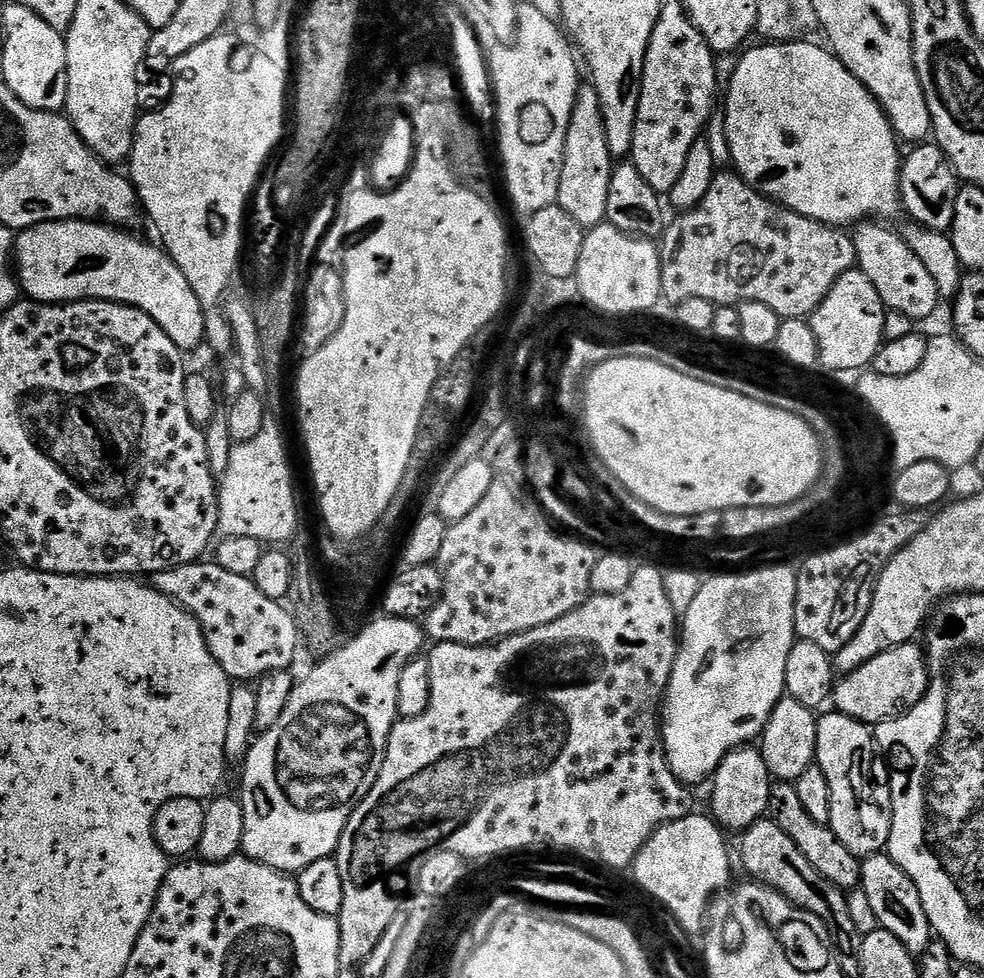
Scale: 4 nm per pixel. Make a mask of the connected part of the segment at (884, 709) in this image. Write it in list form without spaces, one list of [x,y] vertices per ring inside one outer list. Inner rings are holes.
[[[909,642],[878,654],[878,658],[870,658],[870,662],[858,666],[858,670],[841,675],[833,687],[830,700],[835,711],[843,716],[875,726],[914,708],[927,694],[929,679],[930,664],[925,649],[921,645],[919,648],[916,642]]]

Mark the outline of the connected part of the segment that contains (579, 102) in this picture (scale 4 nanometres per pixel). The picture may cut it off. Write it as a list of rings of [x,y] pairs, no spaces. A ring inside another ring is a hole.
[[[581,87],[574,102],[574,114],[570,114],[566,130],[565,154],[562,158],[562,174],[558,186],[558,202],[570,218],[578,221],[586,230],[605,223],[606,198],[610,194],[610,178],[614,158],[610,146],[606,146],[606,122],[602,118],[602,102],[598,102],[598,90]]]

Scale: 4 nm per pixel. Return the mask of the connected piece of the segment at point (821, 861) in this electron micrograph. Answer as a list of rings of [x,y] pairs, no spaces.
[[[776,782],[771,785],[766,816],[774,822],[774,826],[778,826],[778,830],[782,830],[782,834],[786,834],[786,838],[790,838],[790,842],[794,842],[798,850],[802,850],[806,862],[810,862],[810,866],[814,866],[814,870],[818,870],[818,874],[822,874],[826,882],[840,888],[845,894],[852,894],[852,891],[860,888],[861,857],[855,856],[853,852],[846,850],[846,846],[842,846],[842,842],[838,842],[831,826],[814,822],[814,818],[810,818],[810,813],[798,799],[795,783]]]

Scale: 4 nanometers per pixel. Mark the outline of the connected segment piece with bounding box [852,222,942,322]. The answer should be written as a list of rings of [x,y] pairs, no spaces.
[[[861,222],[855,225],[852,241],[856,247],[856,262],[861,272],[874,282],[874,290],[882,298],[889,312],[906,314],[914,322],[934,317],[934,308],[942,303],[940,285],[934,282],[934,274],[926,266],[907,239],[900,236],[884,222]]]

